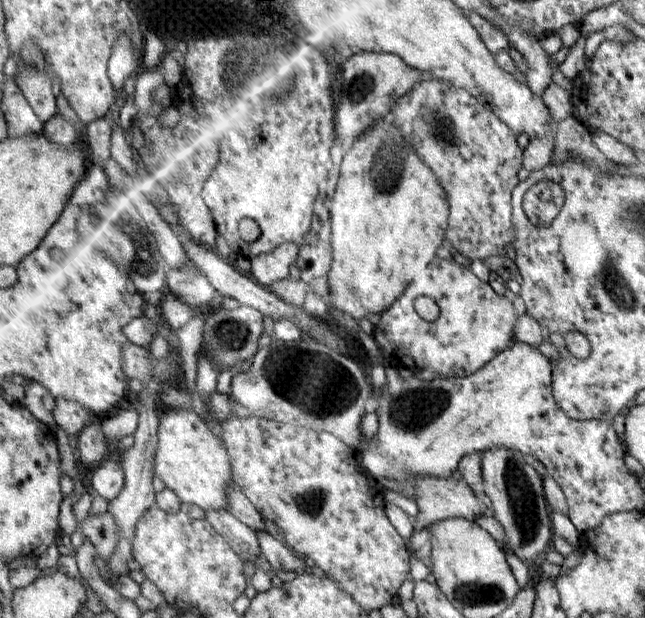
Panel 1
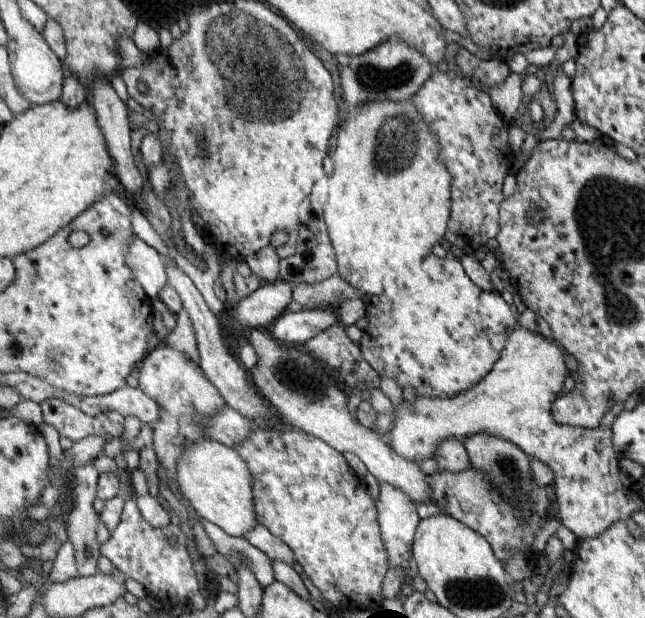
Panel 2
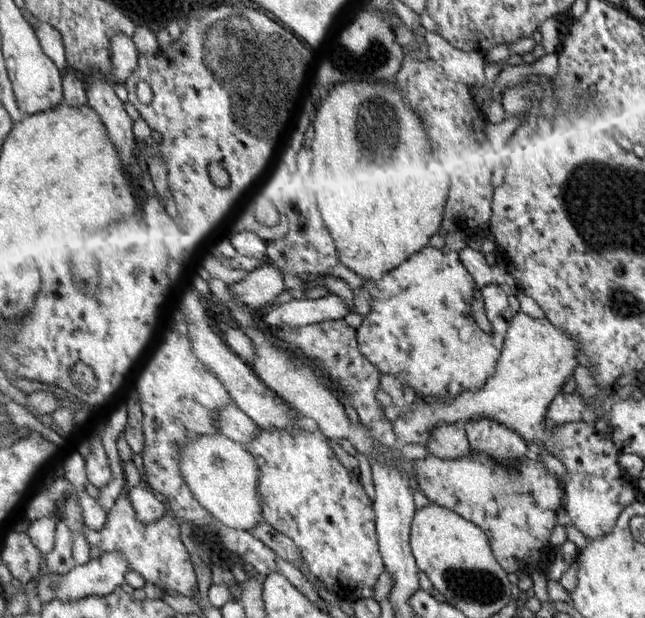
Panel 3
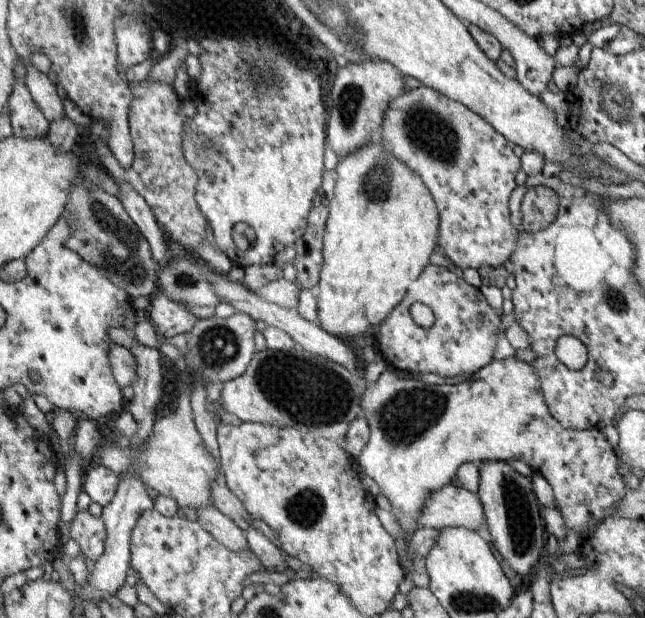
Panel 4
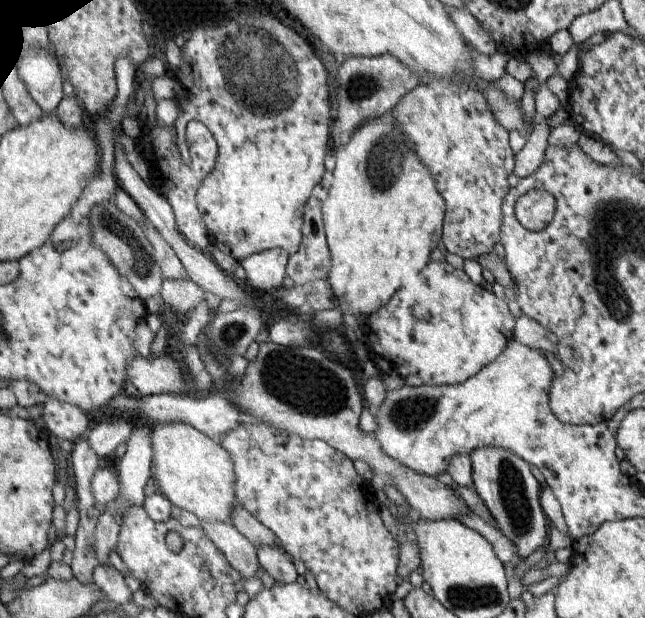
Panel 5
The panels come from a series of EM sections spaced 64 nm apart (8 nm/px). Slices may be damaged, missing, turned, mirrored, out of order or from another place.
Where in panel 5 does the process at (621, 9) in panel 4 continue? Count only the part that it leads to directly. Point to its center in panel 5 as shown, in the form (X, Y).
(641, 12)

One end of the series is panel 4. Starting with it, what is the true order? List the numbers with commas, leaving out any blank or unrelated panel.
4, 1, 5, 2, 3

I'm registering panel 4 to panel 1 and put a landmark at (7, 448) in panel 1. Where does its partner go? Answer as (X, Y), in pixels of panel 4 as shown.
(1, 454)

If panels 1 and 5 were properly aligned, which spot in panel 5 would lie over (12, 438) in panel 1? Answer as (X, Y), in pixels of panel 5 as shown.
(6, 444)

